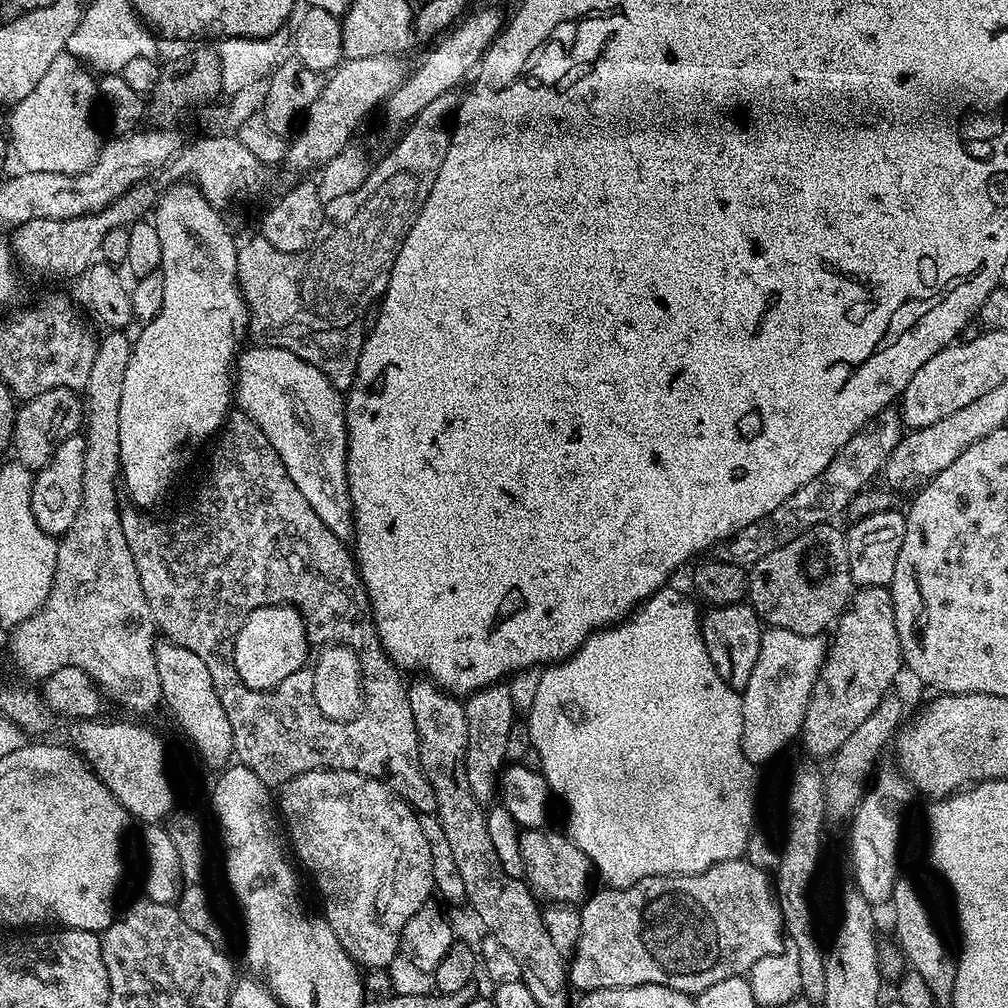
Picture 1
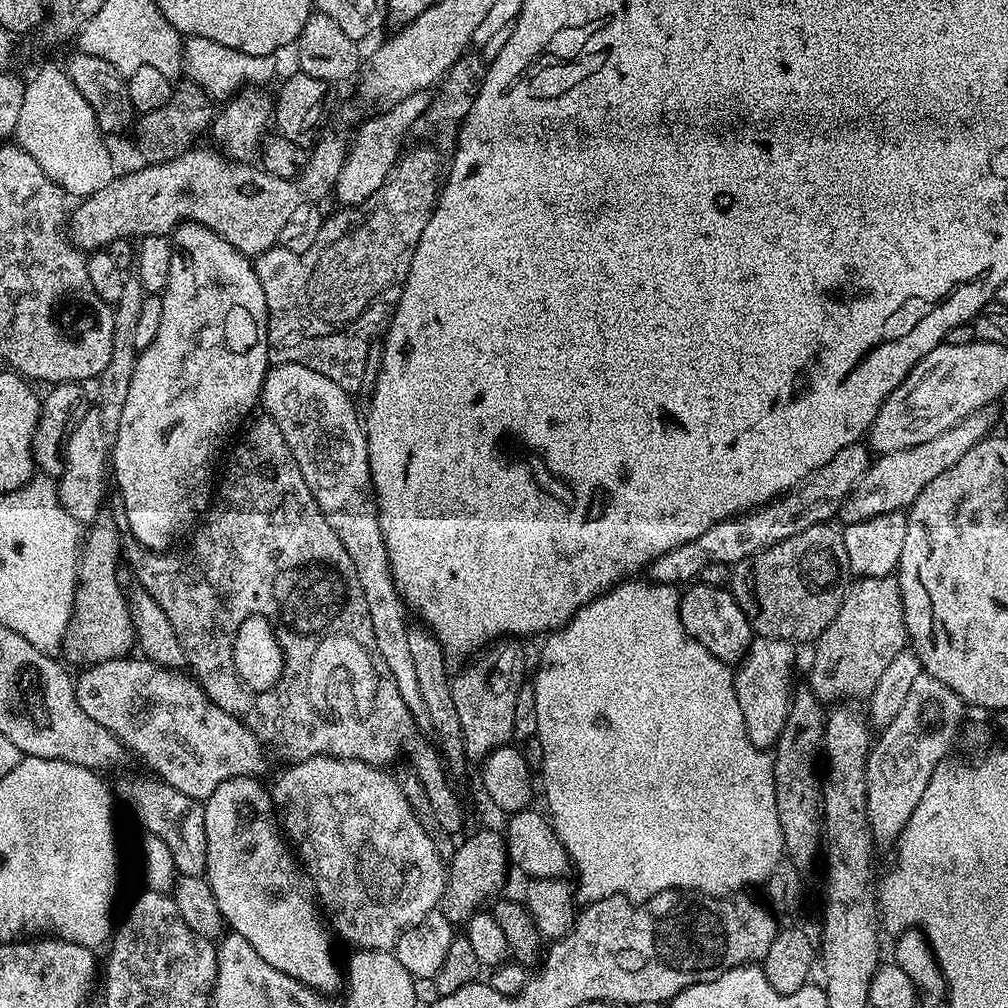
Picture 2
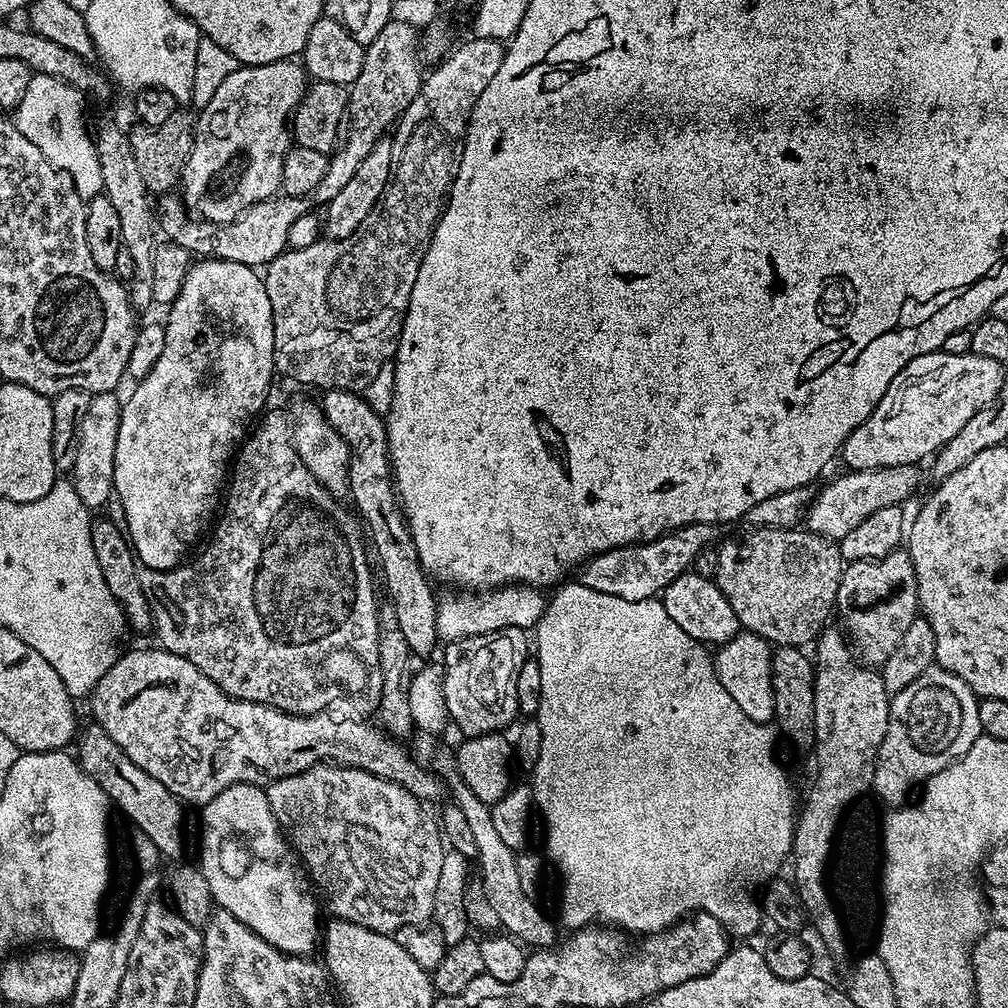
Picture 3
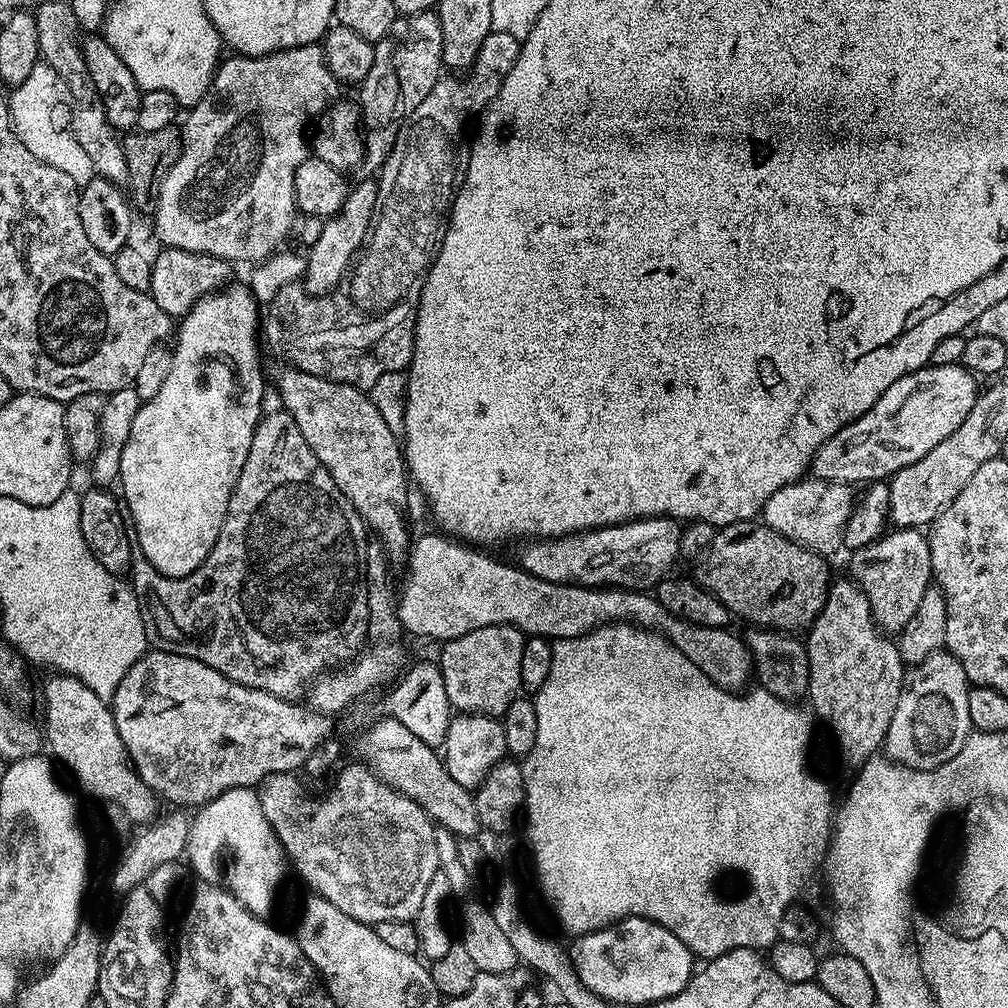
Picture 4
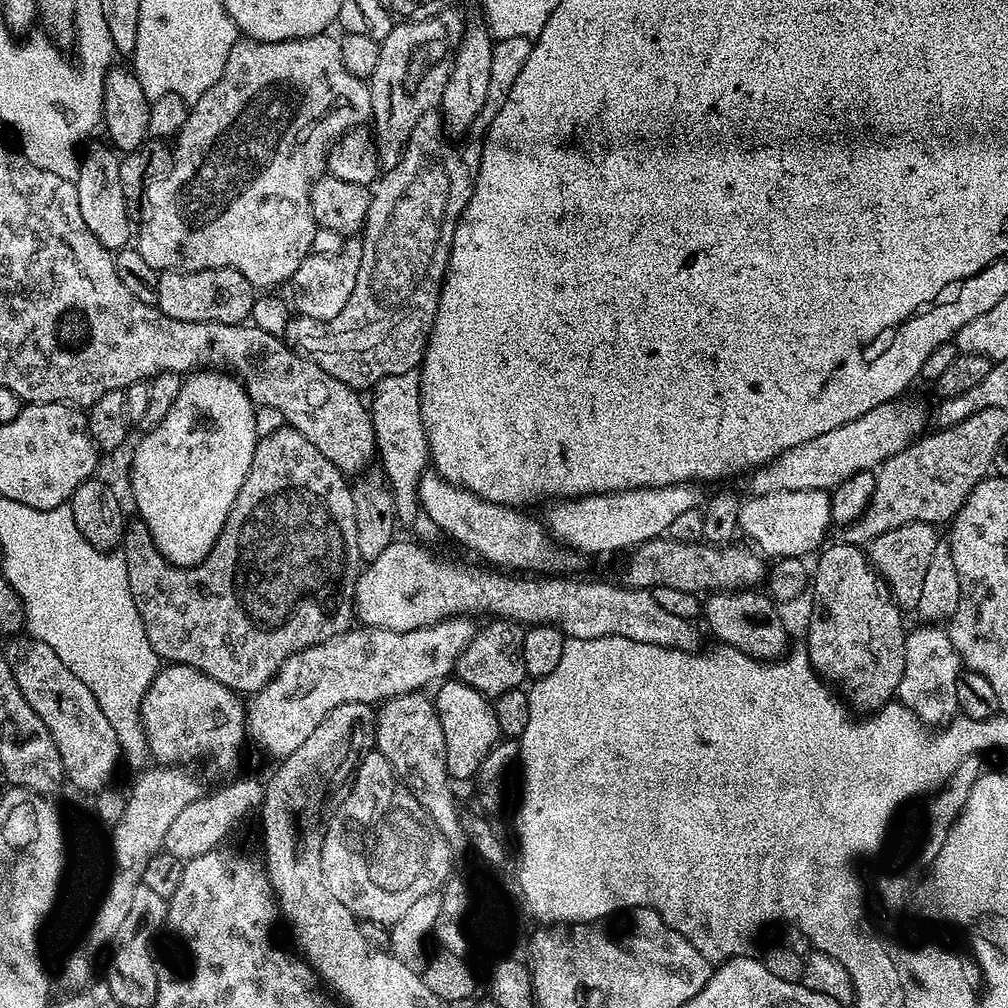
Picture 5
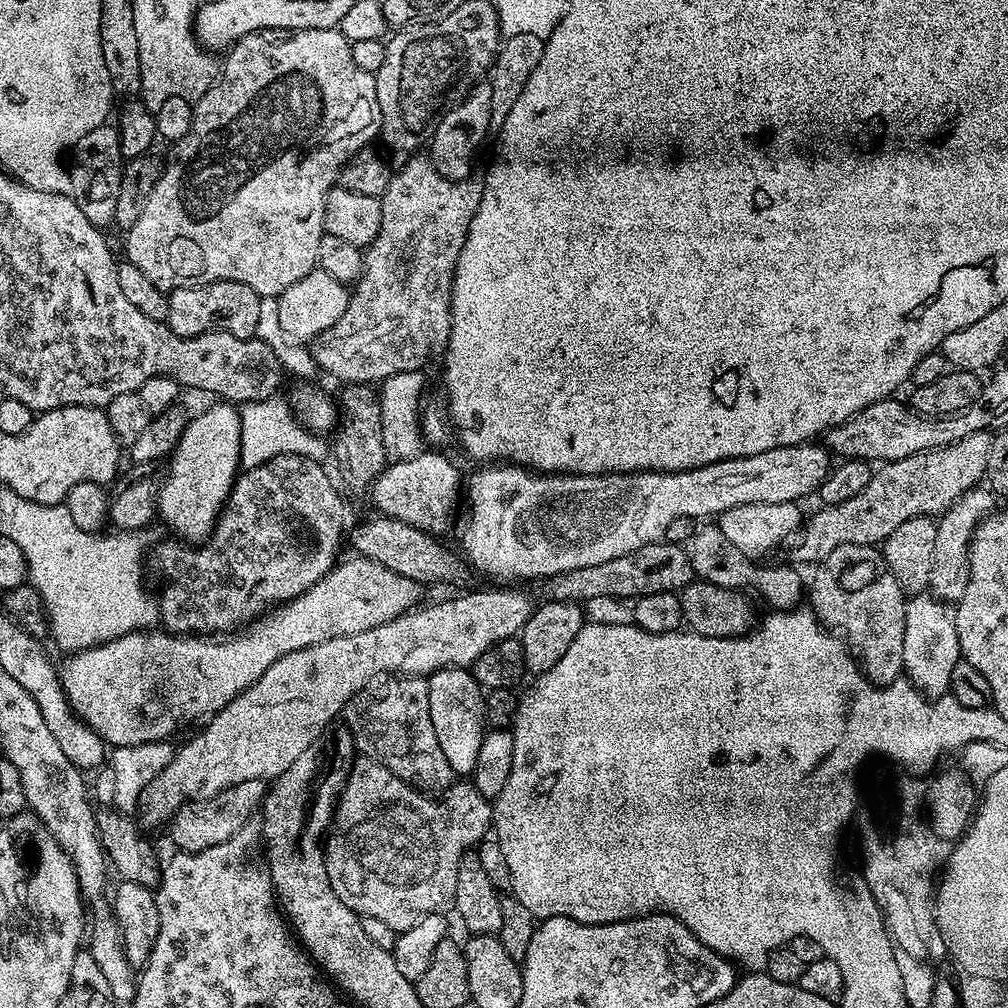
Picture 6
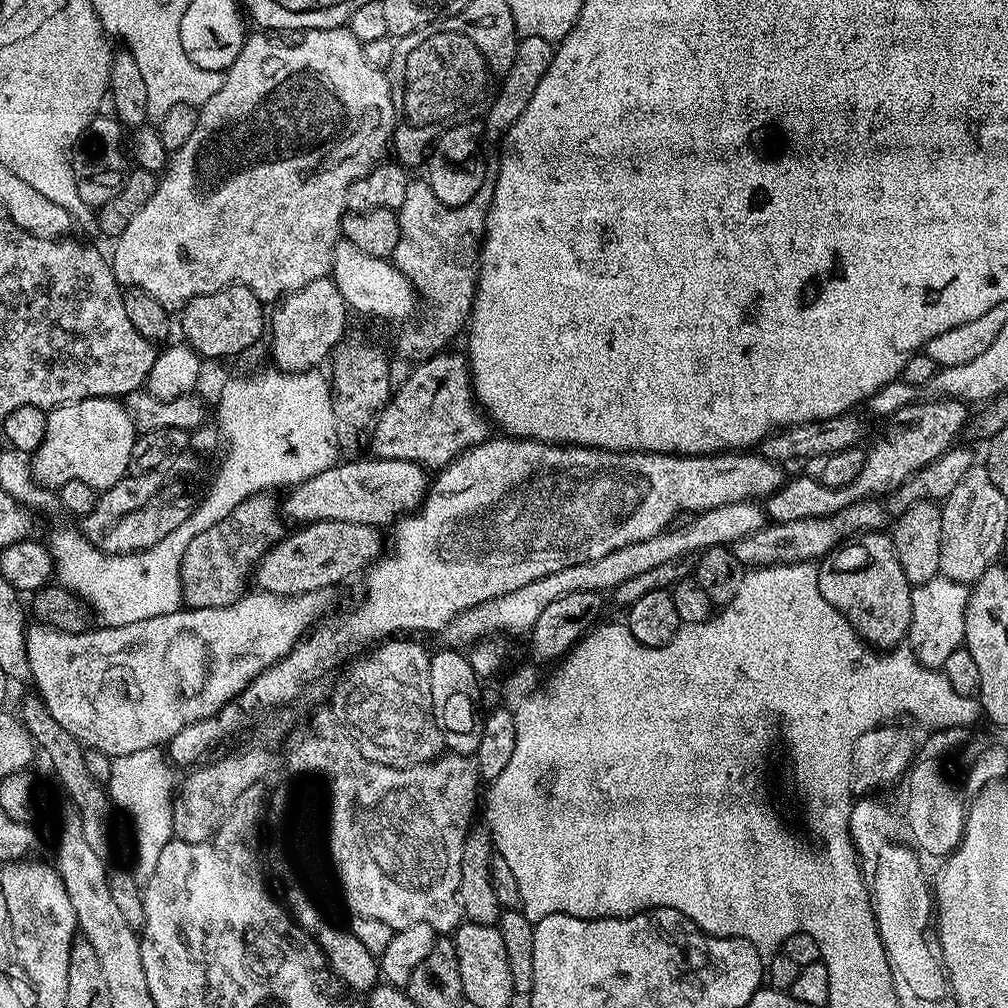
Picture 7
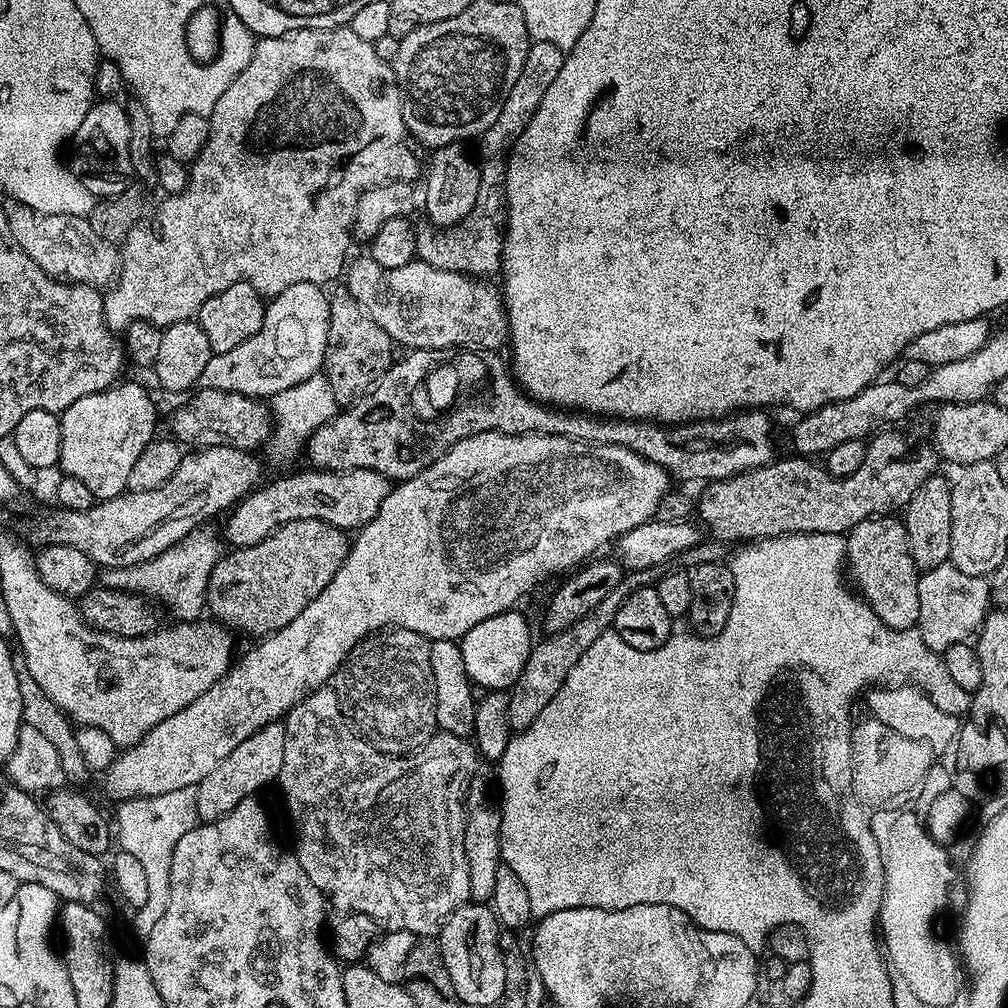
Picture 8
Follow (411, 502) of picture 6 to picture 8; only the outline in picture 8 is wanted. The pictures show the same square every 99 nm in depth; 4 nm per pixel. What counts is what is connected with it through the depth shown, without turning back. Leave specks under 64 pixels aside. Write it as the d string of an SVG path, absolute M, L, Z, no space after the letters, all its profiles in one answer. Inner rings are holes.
M374 470L307 471L284 476L273 484L265 483L249 492L227 513L228 521L224 524L224 532L222 528L223 539L227 543L229 540L233 549L254 546L286 522L302 518L318 518L322 522L330 522L330 526L335 528L359 530L376 517L390 491L388 477Z

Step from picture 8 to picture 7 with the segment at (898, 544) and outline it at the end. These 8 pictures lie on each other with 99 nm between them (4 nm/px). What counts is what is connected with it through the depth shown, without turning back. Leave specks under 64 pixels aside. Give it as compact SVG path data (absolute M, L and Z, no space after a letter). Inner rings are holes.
M883 531L865 532L849 539L819 561L818 567L822 598L844 615L869 646L891 650L907 637L913 585L908 583L902 562L898 562L891 535Z

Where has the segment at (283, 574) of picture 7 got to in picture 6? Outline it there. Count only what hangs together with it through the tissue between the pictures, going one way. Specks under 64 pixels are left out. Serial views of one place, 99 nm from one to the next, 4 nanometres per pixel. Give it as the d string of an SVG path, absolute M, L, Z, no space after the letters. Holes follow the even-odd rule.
M377 515L376 520L364 520L356 529L351 529L351 551L358 556L365 556L390 570L412 580L427 582L437 580L440 584L460 584L470 573L469 565L459 551L447 548L443 539L437 538L431 532L410 526L406 522L396 520L393 516Z

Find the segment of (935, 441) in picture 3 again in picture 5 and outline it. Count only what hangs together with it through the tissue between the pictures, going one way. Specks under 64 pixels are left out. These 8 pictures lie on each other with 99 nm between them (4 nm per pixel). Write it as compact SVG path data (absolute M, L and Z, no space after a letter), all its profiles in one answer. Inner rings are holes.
M897 398L862 414L862 418L848 420L842 426L830 430L830 434L818 434L810 442L794 446L776 456L769 464L762 464L751 473L751 495L778 494L782 490L822 490L837 488L850 474L879 469L894 454L907 448L925 431L926 412L916 400Z

